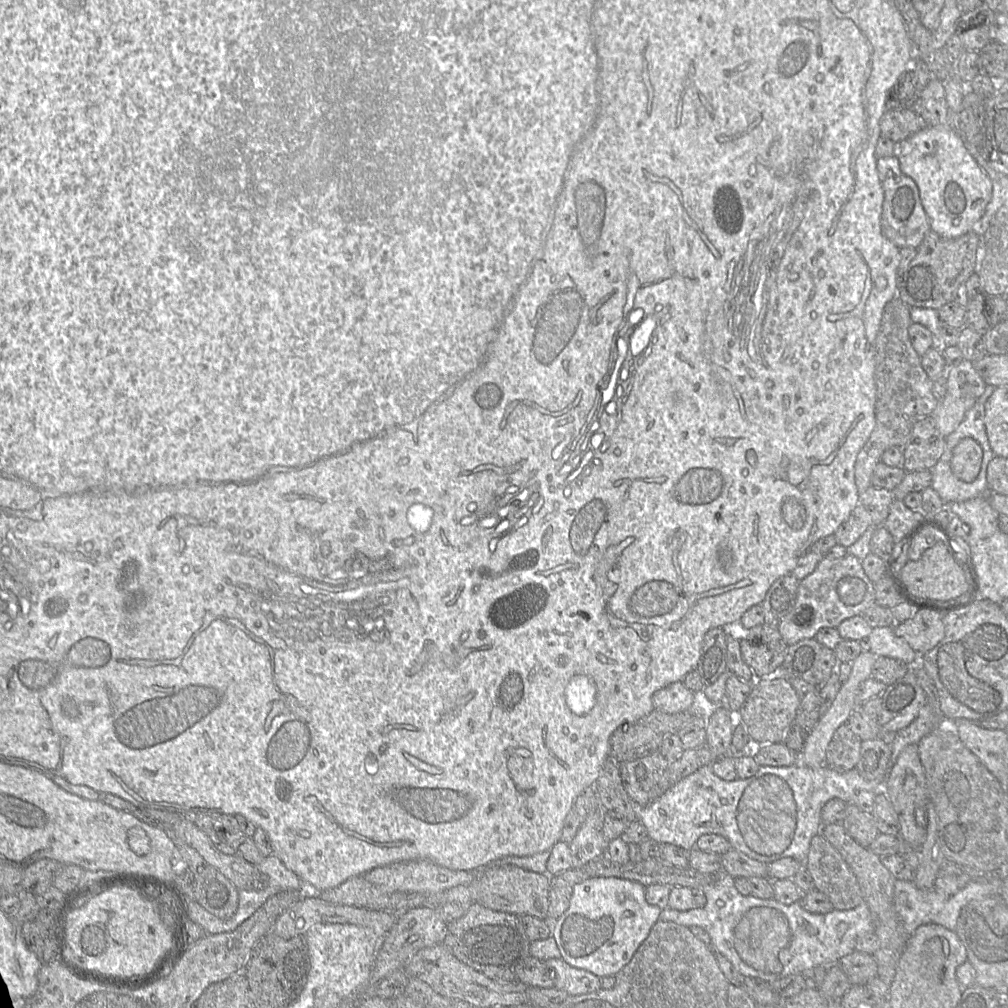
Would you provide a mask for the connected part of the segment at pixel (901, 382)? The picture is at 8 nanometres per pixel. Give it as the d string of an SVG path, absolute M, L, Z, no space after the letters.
M895 297L885 306L875 350L876 426L855 464L855 480L860 494L871 486L872 474L884 451L894 446L903 448L915 423L930 416L939 403L932 393L933 381L922 368L921 357L910 342L908 329L911 324L910 309L899 298Z

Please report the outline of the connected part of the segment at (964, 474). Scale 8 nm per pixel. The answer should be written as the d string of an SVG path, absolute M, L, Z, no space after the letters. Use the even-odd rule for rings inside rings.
M973 438L962 439L953 449L951 469L956 478L964 482L974 481L981 469L983 451Z

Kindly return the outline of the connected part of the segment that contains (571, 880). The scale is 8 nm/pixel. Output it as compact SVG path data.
M585 867L571 868L550 876L549 907L545 920L554 924L567 910L574 886L588 878L591 877Z

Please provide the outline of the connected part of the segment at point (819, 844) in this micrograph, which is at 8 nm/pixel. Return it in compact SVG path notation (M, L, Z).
M819 833L810 844L805 868L812 876L815 889L825 894L836 910L850 910L858 906L863 896L857 879L842 855Z

